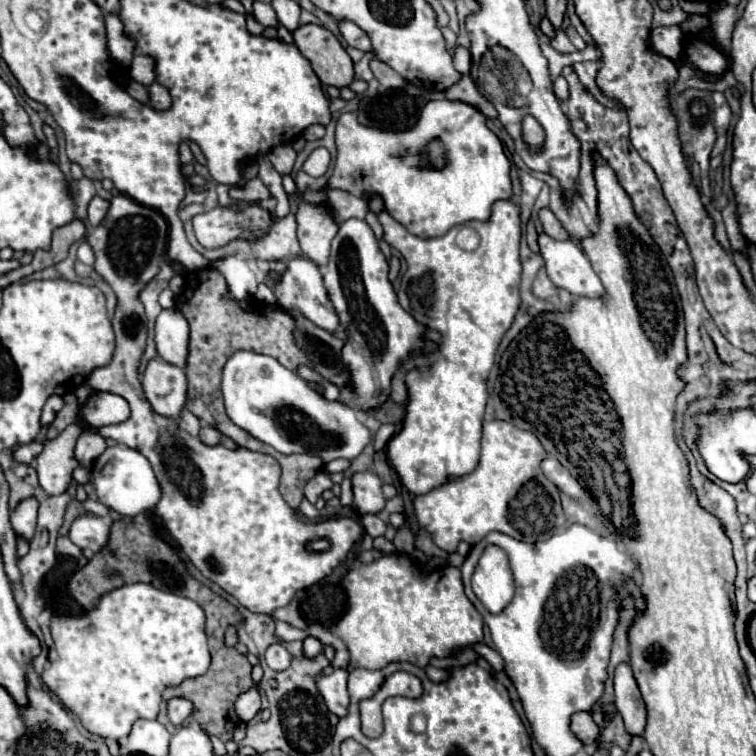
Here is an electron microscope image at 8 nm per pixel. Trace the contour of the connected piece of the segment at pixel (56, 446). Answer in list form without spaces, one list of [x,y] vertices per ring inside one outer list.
[[[69,425],[59,437],[45,443],[41,455],[35,459],[39,485],[47,495],[61,495],[73,481],[73,469],[79,467],[75,457],[75,441],[81,435],[79,425]]]

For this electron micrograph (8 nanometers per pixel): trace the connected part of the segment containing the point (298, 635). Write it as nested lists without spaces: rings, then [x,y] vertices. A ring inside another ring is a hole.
[[[276,622],[276,636],[282,641],[304,640],[308,632],[291,627],[287,623]]]

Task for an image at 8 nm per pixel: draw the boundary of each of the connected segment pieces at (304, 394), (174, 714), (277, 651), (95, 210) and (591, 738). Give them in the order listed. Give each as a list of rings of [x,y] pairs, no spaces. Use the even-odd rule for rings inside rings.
[[[237,351],[223,369],[223,397],[231,421],[279,453],[309,453],[327,463],[337,457],[355,459],[371,441],[353,407],[327,401],[269,355]]]
[[[173,697],[173,699],[167,701],[167,705],[169,705],[167,715],[169,715],[171,723],[177,725],[177,727],[181,723],[185,723],[185,719],[193,713],[193,703],[189,699],[185,699],[185,697]]]
[[[275,643],[265,651],[265,661],[273,671],[285,671],[285,667],[291,665],[293,657],[281,643]]]
[[[95,195],[95,197],[91,199],[91,203],[89,203],[89,213],[87,213],[89,223],[91,223],[93,227],[99,225],[101,219],[107,215],[107,211],[109,211],[109,201],[103,199],[103,197],[99,197],[99,195]]]
[[[575,713],[571,717],[571,729],[585,745],[597,743],[599,739],[599,725],[593,721],[591,713]]]

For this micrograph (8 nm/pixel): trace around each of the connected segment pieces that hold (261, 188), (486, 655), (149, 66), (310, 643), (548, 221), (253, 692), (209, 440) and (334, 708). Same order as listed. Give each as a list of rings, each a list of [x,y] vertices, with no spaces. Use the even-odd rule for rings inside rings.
[[[259,177],[247,181],[243,187],[231,187],[229,195],[235,201],[249,201],[249,203],[251,201],[263,201],[263,199],[271,197],[269,191],[267,191],[267,187],[263,185],[263,181]]]
[[[475,643],[475,645],[469,645],[475,653],[479,653],[493,669],[497,669],[497,671],[503,671],[503,659],[501,659],[501,655],[495,651],[495,649],[491,649],[491,647],[487,647],[485,643]]]
[[[135,55],[131,65],[131,77],[139,83],[153,83],[157,75],[153,75],[153,59],[149,55]]]
[[[307,637],[307,639],[303,641],[303,649],[305,649],[305,655],[307,655],[307,657],[315,657],[317,653],[323,651],[323,645],[321,645],[319,639],[315,639],[315,637]]]
[[[543,207],[541,211],[539,211],[539,221],[541,221],[541,227],[543,227],[543,231],[556,240],[569,240],[570,235],[567,235],[567,231],[563,229],[563,225],[557,221],[557,217],[553,215],[553,211],[551,209],[547,209],[547,207]]]
[[[251,687],[249,691],[241,693],[239,699],[235,701],[235,709],[237,709],[237,715],[243,723],[249,723],[261,709],[261,699],[259,699],[259,693],[255,687]]]
[[[201,427],[199,439],[201,439],[205,445],[219,445],[221,439],[223,439],[223,433],[219,433],[215,427]]]
[[[335,669],[331,675],[319,675],[317,677],[317,689],[323,695],[327,707],[337,717],[343,717],[347,713],[349,695],[347,695],[347,669]]]

